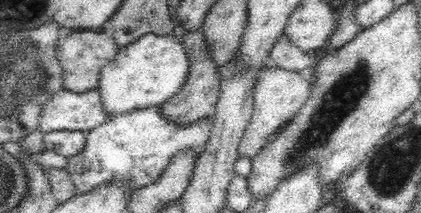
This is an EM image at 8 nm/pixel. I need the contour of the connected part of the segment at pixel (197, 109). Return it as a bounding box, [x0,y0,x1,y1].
[160,26,221,124]

